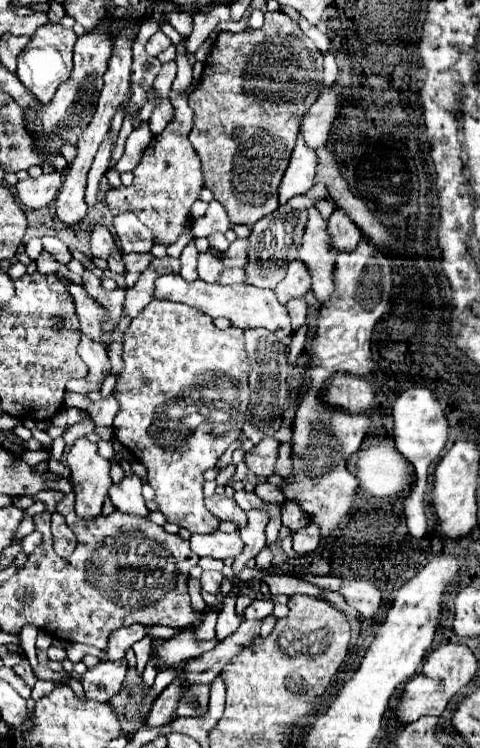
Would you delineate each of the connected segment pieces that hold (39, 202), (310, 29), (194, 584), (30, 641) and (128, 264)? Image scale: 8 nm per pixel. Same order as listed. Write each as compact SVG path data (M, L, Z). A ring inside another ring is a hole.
M55 171L49 175L41 175L37 179L19 181L15 187L19 203L29 209L41 209L49 205L57 197L57 191L61 189L61 179L63 175Z
M300 17L301 20L301 30L305 35L307 35L314 43L317 45L318 49L323 53L323 55L329 52L330 40L318 30L316 27L311 26L304 17Z
M189 579L189 595L191 595L191 603L193 603L193 608L197 609L197 611L204 611L206 609L206 604L201 595L201 583L199 583L199 579ZM195 601L197 606L195 607Z
M25 625L25 627L23 627L23 629L18 635L19 647L23 651L23 653L26 656L33 656L35 653L35 663L31 663L31 665L33 665L34 673L36 673L37 667L39 665L37 655L36 655L36 649L35 649L35 643L36 643L38 633L39 633L39 629L37 629L35 626ZM30 632L35 632L35 636Z
M145 253L145 255L123 255L127 287L133 287L133 283L137 283L139 275L147 269L147 265L151 263L151 259L153 259L151 253Z

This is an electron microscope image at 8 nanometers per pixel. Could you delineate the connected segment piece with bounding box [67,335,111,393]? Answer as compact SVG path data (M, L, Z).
M87 335L81 337L79 345L79 355L89 367L89 375L79 381L69 381L67 389L77 391L77 393L89 393L89 391L99 391L107 375L111 373L111 361L107 357L107 349L99 343L93 343Z

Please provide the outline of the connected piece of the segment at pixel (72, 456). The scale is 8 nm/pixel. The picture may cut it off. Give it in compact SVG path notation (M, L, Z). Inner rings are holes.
M79 437L67 455L71 479L75 483L75 511L83 519L93 519L101 513L103 499L107 497L111 481L111 463L97 451L97 443Z

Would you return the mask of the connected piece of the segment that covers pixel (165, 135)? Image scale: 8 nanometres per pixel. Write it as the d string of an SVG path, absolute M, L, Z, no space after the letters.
M171 91L171 103L175 107L175 117L163 129L163 133L151 139L141 157L141 163L133 171L133 185L111 189L107 193L107 205L111 213L137 213L139 221L153 231L155 245L171 245L187 227L191 227L191 205L199 199L199 193L203 189L201 161L197 159L193 145L189 143L193 109L189 107L185 93Z

